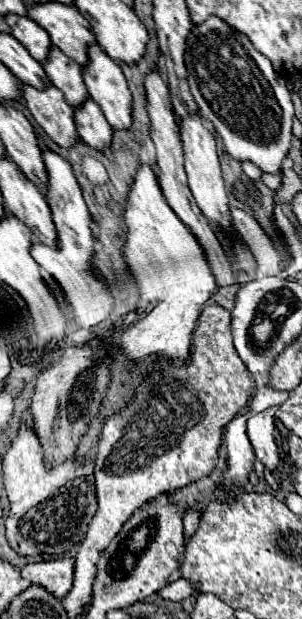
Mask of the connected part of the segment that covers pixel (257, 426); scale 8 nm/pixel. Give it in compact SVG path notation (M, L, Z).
M268 408L248 420L248 438L258 460L274 472L280 464L280 454L274 442L274 414L278 408Z

